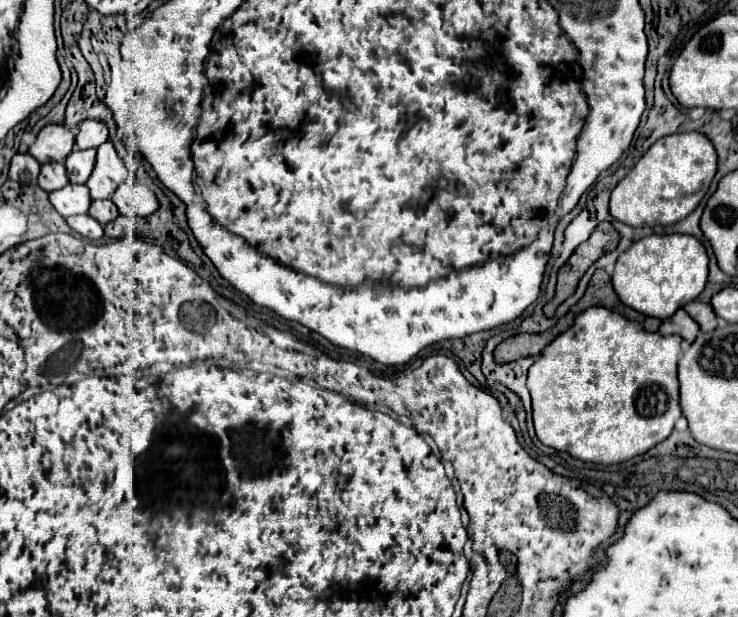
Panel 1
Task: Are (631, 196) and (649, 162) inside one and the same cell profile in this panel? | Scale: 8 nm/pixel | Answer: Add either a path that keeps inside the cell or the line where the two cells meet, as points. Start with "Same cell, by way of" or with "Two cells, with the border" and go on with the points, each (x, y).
Same cell, by way of (640, 179)

